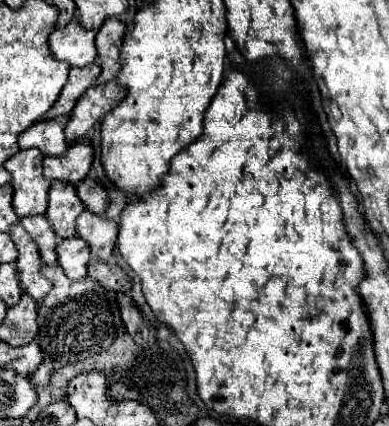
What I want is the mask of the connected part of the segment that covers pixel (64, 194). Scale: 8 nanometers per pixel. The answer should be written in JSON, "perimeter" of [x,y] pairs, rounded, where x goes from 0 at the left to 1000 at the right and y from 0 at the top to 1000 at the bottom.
{"perimeter":[[[141,423],[126,451],[126,484],[116,512],[131,521],[152,563],[193,554],[193,516],[213,493],[219,484],[198,465],[193,437]]]}

